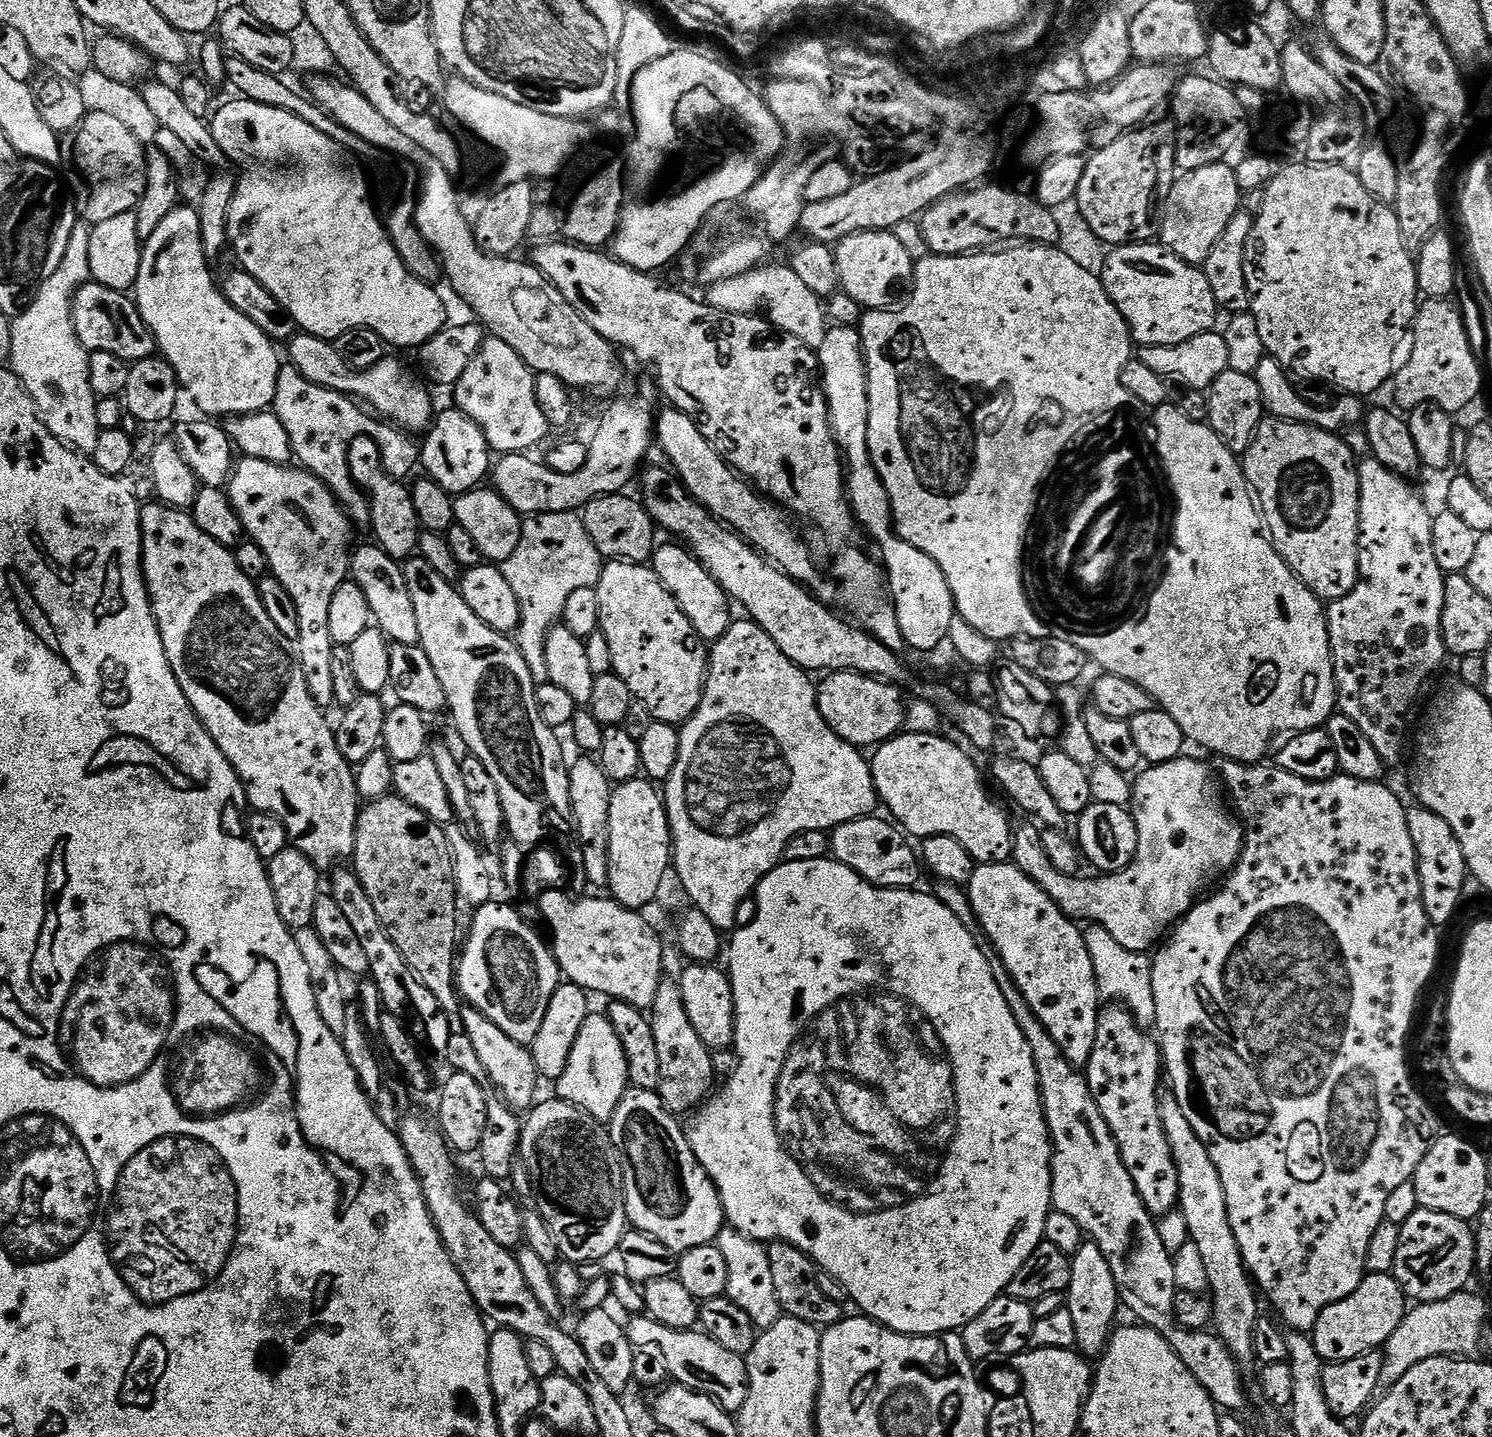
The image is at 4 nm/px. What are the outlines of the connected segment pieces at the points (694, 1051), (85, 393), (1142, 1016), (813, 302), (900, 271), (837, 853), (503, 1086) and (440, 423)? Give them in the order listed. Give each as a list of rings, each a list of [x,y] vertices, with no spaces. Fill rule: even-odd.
[[[661,983],[650,1009],[650,1019],[654,1042],[658,1042],[658,1063],[662,1065],[658,1091],[664,1107],[673,1114],[688,1112],[696,1107],[699,1109],[713,1091],[712,1052],[704,1045],[702,1038],[698,1038],[694,1026],[690,1026],[690,1018],[686,1018],[686,1006],[682,1002],[679,983]]]
[[[77,223],[74,234],[68,243],[66,254],[62,258],[62,266],[50,274],[50,278],[40,288],[36,301],[26,311],[12,320],[12,358],[10,367],[13,374],[22,382],[22,386],[30,394],[40,411],[40,421],[69,448],[76,449],[81,454],[90,454],[94,446],[98,446],[98,438],[102,431],[100,416],[96,413],[97,394],[91,388],[88,349],[82,346],[78,334],[74,330],[72,321],[72,301],[82,285],[89,283],[91,277],[90,266],[90,238],[92,228],[87,223]]]
[[[1092,924],[1083,929],[1086,950],[1092,959],[1096,987],[1105,1001],[1115,1002],[1131,1012],[1140,1027],[1148,1030],[1155,1025],[1156,1007],[1154,1006],[1154,982],[1152,981],[1153,957],[1143,952],[1126,950],[1100,924]]]
[[[772,263],[763,264],[736,278],[724,279],[709,285],[707,294],[704,294],[705,303],[722,314],[751,315],[764,302],[768,316],[776,327],[797,336],[800,340],[805,340],[800,341],[805,345],[815,345],[824,339],[826,331],[826,308],[821,297],[812,293],[806,282],[795,274],[791,265],[778,266]]]
[[[892,230],[859,232],[842,238],[835,245],[836,265],[839,268],[840,287],[856,303],[868,310],[895,310],[912,295],[916,282],[914,256]]]
[[[875,815],[863,816],[860,820],[846,822],[831,829],[830,856],[840,864],[850,866],[864,880],[878,888],[915,889],[922,873],[922,864],[915,847],[911,848],[909,837],[895,823],[887,819],[876,820]]]
[[[471,1006],[464,1008],[460,1018],[464,1032],[468,1035],[468,1044],[472,1047],[471,1055],[476,1056],[478,1062],[482,1062],[490,1084],[501,1092],[497,1093],[509,1108],[513,1110],[531,1109],[537,1099],[536,1080],[538,1081],[538,1073],[531,1051],[525,1045],[514,1042],[514,1038],[510,1038],[510,1034],[498,1030],[498,1026],[494,1026],[494,1022],[491,1022],[481,1012],[477,1012],[475,1008]]]
[[[449,406],[444,413],[432,421],[422,440],[420,464],[425,468],[427,479],[433,480],[442,490],[449,492],[453,498],[479,488],[485,483],[494,464],[494,456],[486,442],[486,434],[464,412],[455,406]]]

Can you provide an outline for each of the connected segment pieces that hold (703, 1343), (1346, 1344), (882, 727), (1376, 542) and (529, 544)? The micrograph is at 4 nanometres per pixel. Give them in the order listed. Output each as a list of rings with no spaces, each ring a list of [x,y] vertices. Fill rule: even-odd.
[[[648,1314],[633,1315],[627,1321],[626,1331],[633,1348],[652,1354],[660,1351],[659,1359],[675,1383],[709,1396],[726,1413],[738,1414],[742,1410],[748,1397],[748,1362],[745,1357],[726,1350],[726,1346],[718,1346],[718,1342],[703,1330],[671,1329]]]
[[[1382,1274],[1365,1275],[1364,1281],[1346,1298],[1326,1306],[1310,1335],[1325,1362],[1358,1358],[1367,1352],[1383,1349],[1384,1343],[1398,1330],[1406,1311],[1406,1297],[1396,1277]]]
[[[833,672],[819,681],[816,694],[816,705],[820,708],[822,718],[826,723],[835,726],[836,733],[844,739],[847,744],[865,746],[879,746],[886,740],[892,739],[904,727],[904,716],[906,709],[906,697],[900,693],[901,689],[889,686],[885,681],[877,680],[874,676],[862,676],[858,672]]]
[[[1371,458],[1361,459],[1358,464],[1360,473],[1360,579],[1357,580],[1354,590],[1346,594],[1341,600],[1331,601],[1326,608],[1328,622],[1328,637],[1332,647],[1332,665],[1336,671],[1336,694],[1338,697],[1339,711],[1350,722],[1358,725],[1358,730],[1378,750],[1378,754],[1384,759],[1385,765],[1392,766],[1404,756],[1404,743],[1408,740],[1408,719],[1420,700],[1420,691],[1428,684],[1428,679],[1444,664],[1446,649],[1442,638],[1442,602],[1444,601],[1444,577],[1445,573],[1438,566],[1438,558],[1434,558],[1434,538],[1432,537],[1433,513],[1428,513],[1424,500],[1412,489],[1413,485],[1404,480],[1398,474],[1394,474],[1382,462]]]
[[[543,512],[523,517],[518,550],[503,560],[499,569],[520,603],[520,627],[514,633],[516,649],[526,658],[537,686],[548,683],[546,640],[548,632],[561,623],[566,598],[574,590],[595,588],[604,566],[605,561],[576,512]]]

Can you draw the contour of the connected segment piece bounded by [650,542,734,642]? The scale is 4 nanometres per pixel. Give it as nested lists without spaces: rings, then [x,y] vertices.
[[[661,543],[652,553],[650,561],[652,573],[660,579],[662,586],[666,586],[669,594],[676,599],[682,614],[690,618],[690,626],[694,626],[700,639],[705,642],[715,642],[718,638],[722,638],[722,634],[726,634],[728,627],[734,623],[733,605],[722,590],[722,586],[714,582],[714,578],[710,578],[708,571],[697,562],[696,557],[683,543],[668,543],[672,544]]]

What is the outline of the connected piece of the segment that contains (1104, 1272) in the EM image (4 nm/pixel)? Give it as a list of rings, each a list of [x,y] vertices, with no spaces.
[[[1091,1242],[1081,1243],[1080,1248],[1071,1257],[1070,1286],[1067,1291],[1067,1305],[1074,1318],[1075,1347],[1085,1357],[1096,1358],[1107,1348],[1112,1333],[1117,1327],[1116,1311],[1121,1311],[1120,1295],[1114,1274],[1110,1270],[1110,1262]]]

